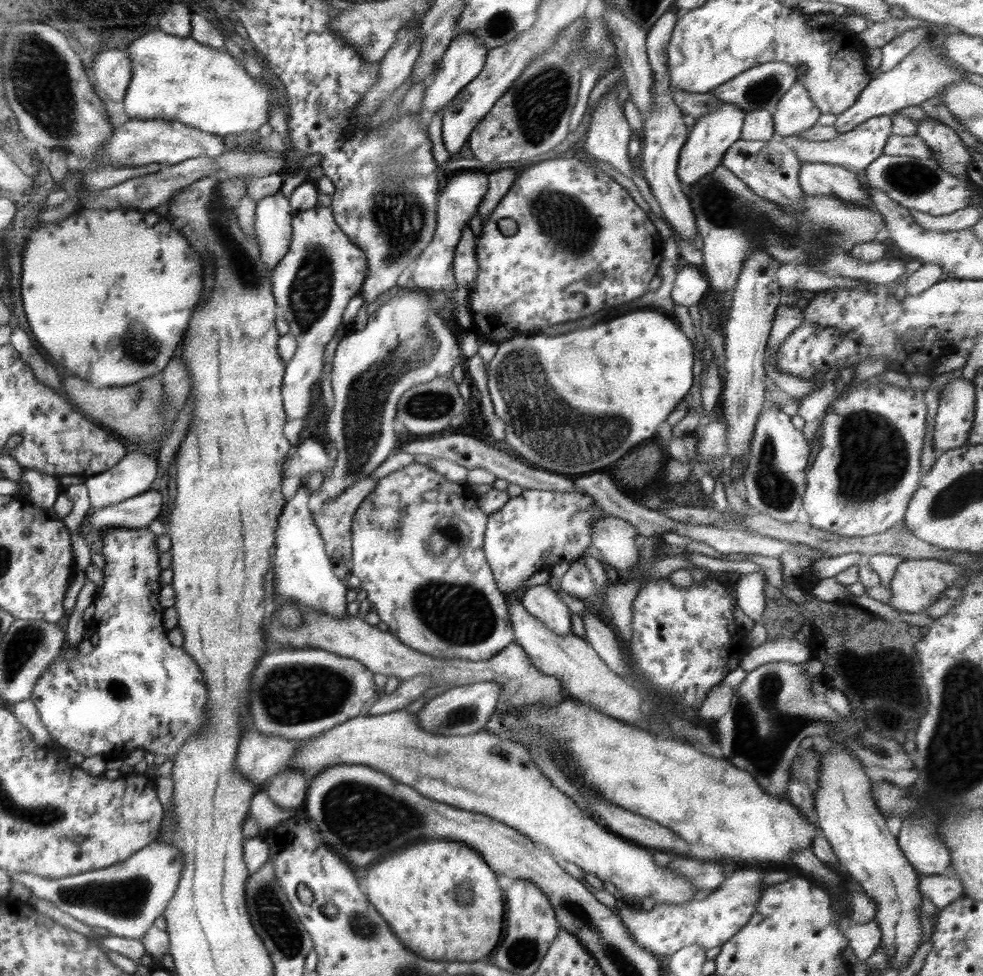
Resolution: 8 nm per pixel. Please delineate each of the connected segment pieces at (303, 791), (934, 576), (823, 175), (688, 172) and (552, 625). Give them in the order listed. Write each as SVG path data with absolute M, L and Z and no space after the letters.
M286 769L271 779L265 793L280 808L302 807L308 790L308 778L301 770Z
M904 559L897 567L890 583L891 598L888 604L901 612L920 614L935 600L943 596L944 592L962 578L964 568L954 566L939 559Z
M802 161L799 183L803 192L810 196L837 196L850 204L872 207L865 186L856 174L842 166Z
M723 102L714 112L701 116L694 127L689 129L689 135L681 148L677 166L679 180L692 186L712 173L716 167L721 166L725 152L740 139L744 119L745 112L728 102Z
M532 585L522 593L526 610L552 632L564 636L572 632L570 609L550 585Z

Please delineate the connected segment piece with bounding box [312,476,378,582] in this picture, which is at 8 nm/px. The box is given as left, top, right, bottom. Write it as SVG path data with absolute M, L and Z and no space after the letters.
M366 477L361 481L355 482L348 490L344 491L341 495L338 495L333 501L324 501L322 507L318 512L314 512L312 519L314 524L320 531L320 536L323 538L325 544L325 551L332 563L332 570L334 574L340 579L346 582L351 570L351 558L352 558L352 533L351 527L353 524L353 518L357 508L362 504L366 495L376 488L378 478Z

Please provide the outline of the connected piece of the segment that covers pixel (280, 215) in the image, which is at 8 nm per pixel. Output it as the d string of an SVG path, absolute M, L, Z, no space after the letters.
M281 191L257 202L254 230L261 259L268 269L273 269L288 252L293 233L293 213L289 198L284 197Z

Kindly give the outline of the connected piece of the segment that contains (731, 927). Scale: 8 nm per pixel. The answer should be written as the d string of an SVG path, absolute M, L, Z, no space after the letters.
M734 870L730 878L722 882L722 886L708 896L694 898L690 902L680 904L658 904L652 910L644 910L641 907L622 904L614 912L624 923L624 927L632 935L632 938L648 952L655 954L674 954L684 946L698 944L708 952L712 947L721 947L740 931L752 914L756 912L760 895L764 892L764 876L766 872L758 870Z

